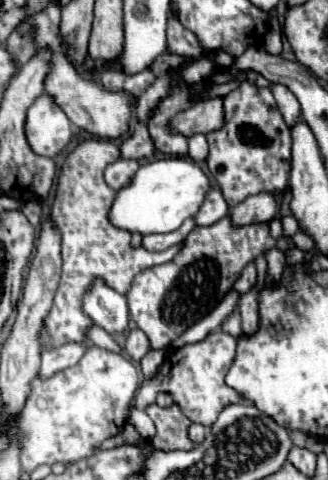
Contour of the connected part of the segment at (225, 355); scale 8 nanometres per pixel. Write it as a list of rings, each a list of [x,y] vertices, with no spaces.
[[[223,330],[211,332],[203,342],[177,348],[167,356],[167,362],[159,366],[159,370],[153,374],[151,380],[143,380],[141,388],[135,394],[135,408],[143,410],[149,404],[155,404],[157,394],[165,392],[173,396],[175,404],[191,422],[211,426],[225,406],[243,400],[237,390],[225,384],[225,374],[229,372],[235,354],[237,354],[237,338]]]

